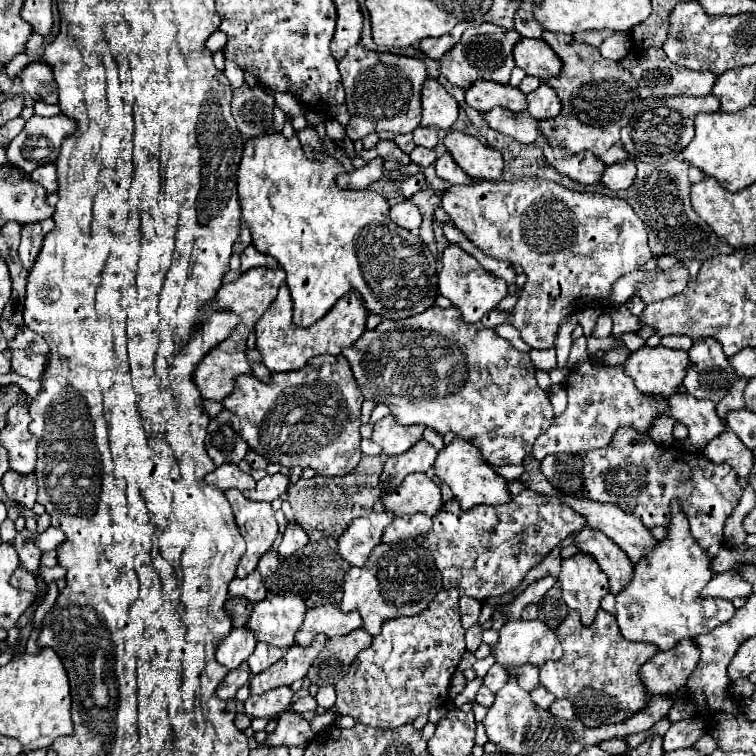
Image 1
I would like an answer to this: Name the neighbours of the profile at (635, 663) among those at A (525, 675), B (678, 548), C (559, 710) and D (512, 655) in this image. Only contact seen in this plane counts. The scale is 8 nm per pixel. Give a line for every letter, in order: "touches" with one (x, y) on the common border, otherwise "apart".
A: touches (538, 676)
B: touches (619, 630)
C: touches (571, 704)
D: touches (562, 650)

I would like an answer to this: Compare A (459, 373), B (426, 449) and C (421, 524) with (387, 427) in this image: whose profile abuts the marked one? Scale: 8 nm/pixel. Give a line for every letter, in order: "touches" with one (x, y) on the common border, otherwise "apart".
A: touches (404, 424)
B: touches (413, 445)
C: apart

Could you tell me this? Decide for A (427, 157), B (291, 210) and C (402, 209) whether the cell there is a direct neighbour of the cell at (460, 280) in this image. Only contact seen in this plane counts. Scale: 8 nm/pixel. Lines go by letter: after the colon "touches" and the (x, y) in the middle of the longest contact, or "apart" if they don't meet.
A: apart
B: touches (437, 276)
C: apart

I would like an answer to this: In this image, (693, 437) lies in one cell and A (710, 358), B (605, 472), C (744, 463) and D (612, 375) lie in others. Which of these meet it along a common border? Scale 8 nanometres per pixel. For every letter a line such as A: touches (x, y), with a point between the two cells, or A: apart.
A: touches (701, 399)
B: touches (692, 451)
C: touches (713, 439)
D: touches (669, 404)

